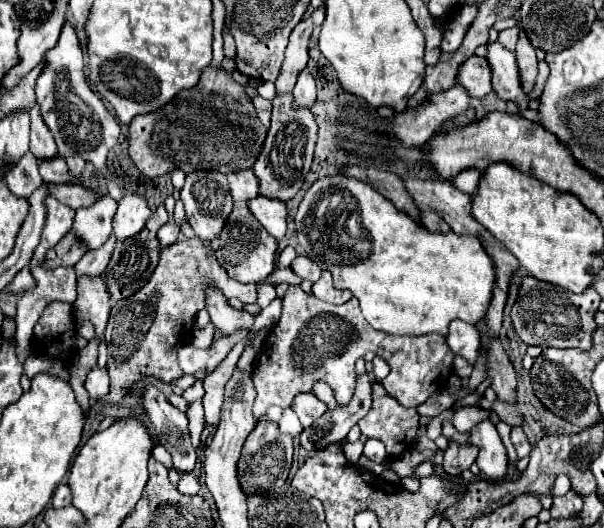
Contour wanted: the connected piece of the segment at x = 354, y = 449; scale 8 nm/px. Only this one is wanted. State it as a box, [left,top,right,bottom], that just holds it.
[342,440,362,462]

